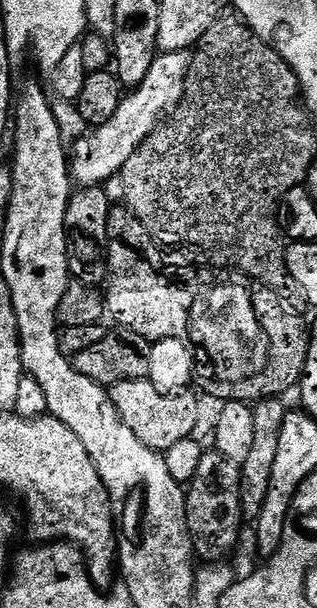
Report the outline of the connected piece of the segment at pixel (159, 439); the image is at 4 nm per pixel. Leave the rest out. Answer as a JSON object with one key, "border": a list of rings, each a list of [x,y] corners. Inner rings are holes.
{"border":[[[136,379],[116,383],[114,387],[108,388],[109,396],[117,407],[119,417],[123,417],[123,425],[147,445],[147,449],[155,449],[164,453],[176,445],[178,441],[190,438],[197,427],[197,418],[201,411],[197,408],[197,399],[190,393],[169,394],[159,389],[150,379]]]}

